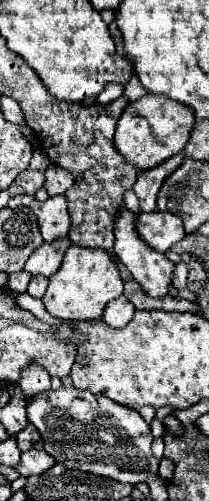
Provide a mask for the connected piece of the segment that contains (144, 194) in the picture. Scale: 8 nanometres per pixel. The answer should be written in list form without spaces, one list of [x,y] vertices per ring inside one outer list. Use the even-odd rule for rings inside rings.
[[[176,154],[170,160],[162,162],[160,166],[144,170],[144,172],[138,174],[138,180],[136,180],[132,190],[134,190],[134,194],[136,194],[138,202],[140,202],[142,212],[154,212],[156,210],[156,196],[158,196],[160,186],[164,184],[166,176],[172,174],[182,164],[182,160],[184,160],[184,156]]]

